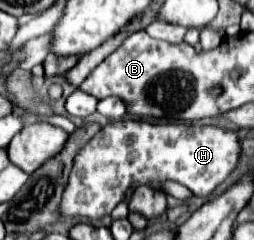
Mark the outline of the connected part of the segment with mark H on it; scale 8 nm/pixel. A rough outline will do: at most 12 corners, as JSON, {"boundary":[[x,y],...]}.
{"boundary":[[110,122],[76,156],[60,212],[96,220],[128,186],[208,196],[238,136]]}

